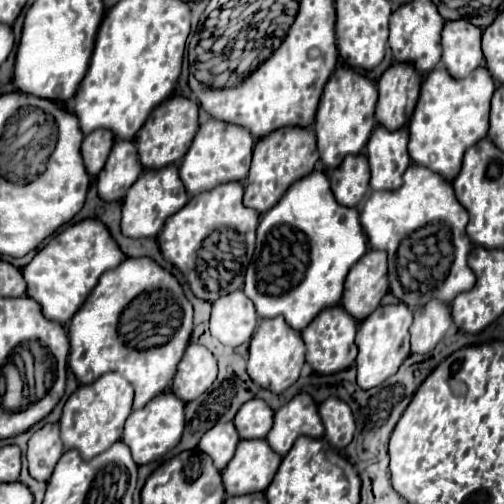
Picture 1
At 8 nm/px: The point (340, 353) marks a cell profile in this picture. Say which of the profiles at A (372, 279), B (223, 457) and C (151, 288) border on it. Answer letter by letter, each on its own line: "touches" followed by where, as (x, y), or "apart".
A: touches (349, 313)
B: apart
C: apart

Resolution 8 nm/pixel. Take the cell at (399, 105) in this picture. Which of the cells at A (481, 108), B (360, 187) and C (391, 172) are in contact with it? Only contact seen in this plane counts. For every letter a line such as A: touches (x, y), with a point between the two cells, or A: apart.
A: touches (417, 102)
B: apart
C: touches (390, 130)

